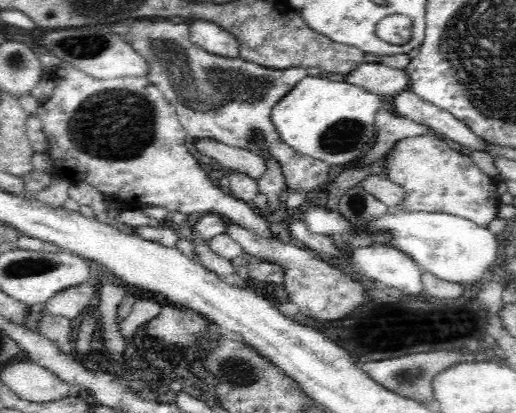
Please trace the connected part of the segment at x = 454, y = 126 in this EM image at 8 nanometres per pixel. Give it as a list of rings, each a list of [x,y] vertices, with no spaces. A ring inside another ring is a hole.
[[[403,90],[390,98],[393,110],[413,120],[444,134],[447,138],[458,142],[465,148],[487,153],[489,143],[481,140],[463,121],[455,118],[449,111],[441,110],[430,102],[423,101],[421,97],[411,90]]]

